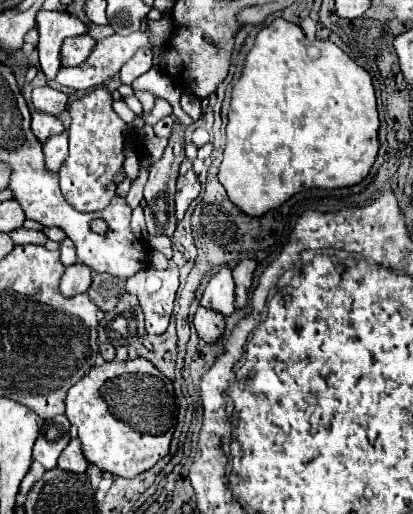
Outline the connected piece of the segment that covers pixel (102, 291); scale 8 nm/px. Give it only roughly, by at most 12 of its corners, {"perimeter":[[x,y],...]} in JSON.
{"perimeter":[[93,272],[87,294],[111,312],[125,294],[125,280]]}

